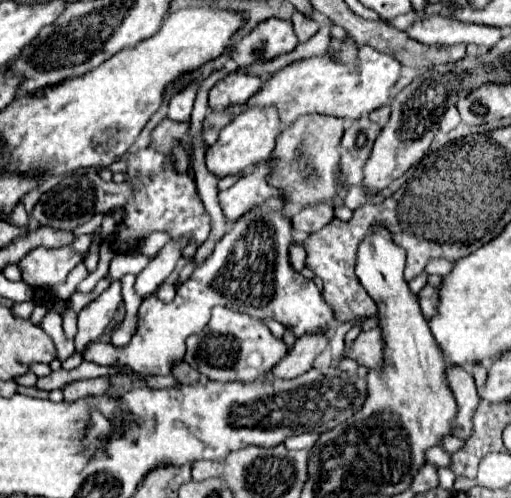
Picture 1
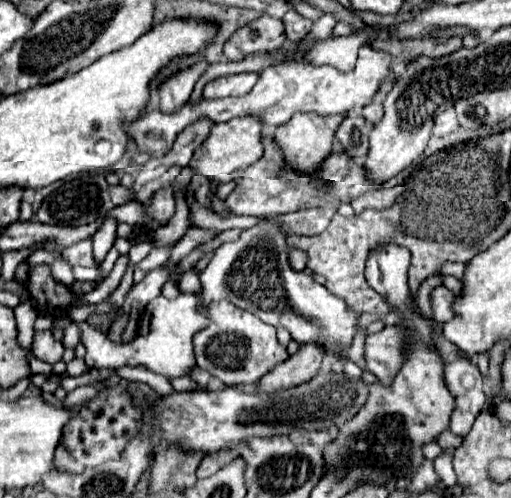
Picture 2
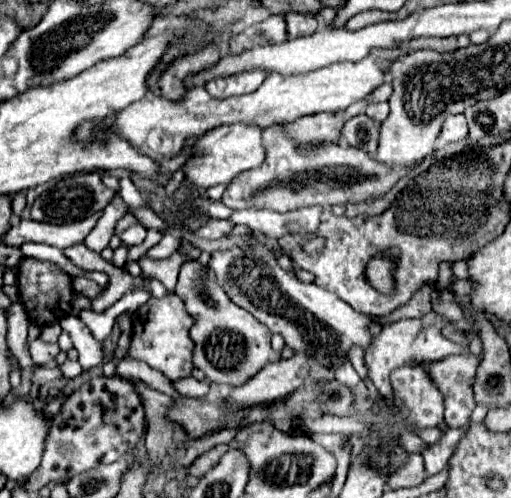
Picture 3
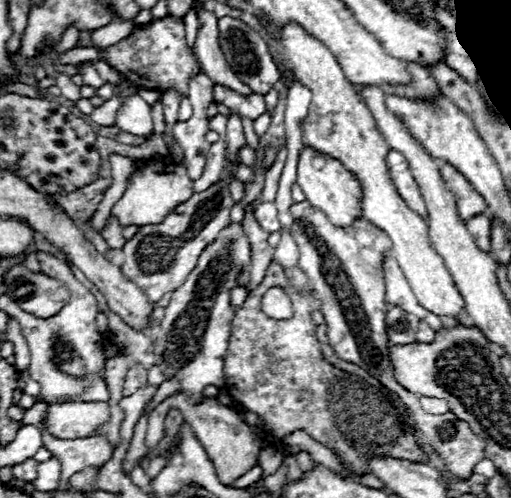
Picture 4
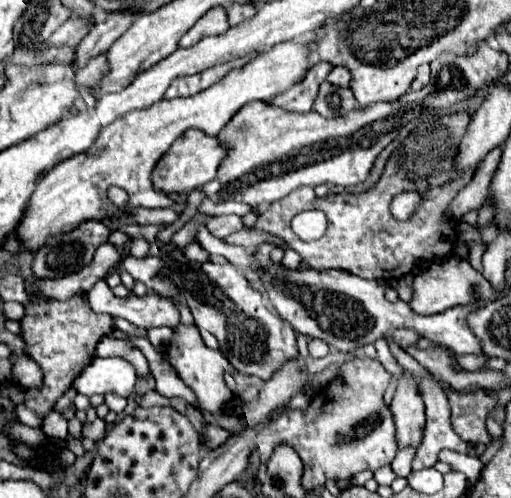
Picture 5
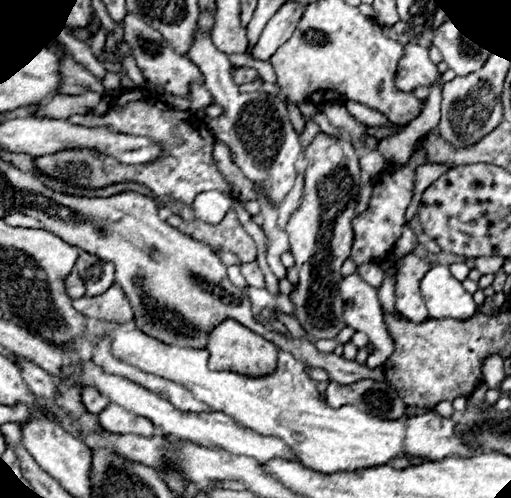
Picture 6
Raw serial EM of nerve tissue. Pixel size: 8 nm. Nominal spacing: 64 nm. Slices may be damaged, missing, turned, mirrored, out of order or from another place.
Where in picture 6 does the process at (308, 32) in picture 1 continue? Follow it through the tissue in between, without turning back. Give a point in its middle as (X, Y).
(93, 401)

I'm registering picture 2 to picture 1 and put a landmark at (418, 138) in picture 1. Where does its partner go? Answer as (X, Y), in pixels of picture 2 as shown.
(412, 137)

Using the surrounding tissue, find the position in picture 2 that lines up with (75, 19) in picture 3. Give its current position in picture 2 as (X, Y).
(69, 18)

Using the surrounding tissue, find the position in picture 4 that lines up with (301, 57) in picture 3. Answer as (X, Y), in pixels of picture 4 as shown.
(450, 246)

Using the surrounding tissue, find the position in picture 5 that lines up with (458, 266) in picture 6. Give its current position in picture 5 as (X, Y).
(119, 408)

